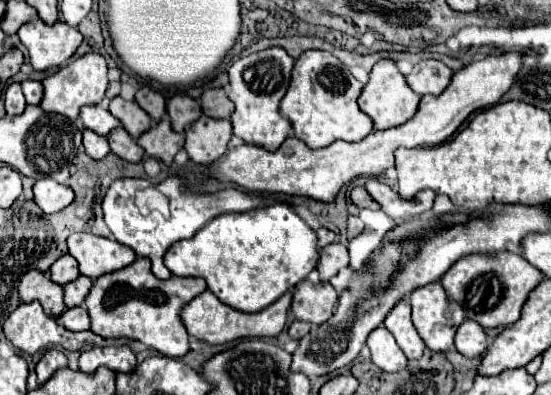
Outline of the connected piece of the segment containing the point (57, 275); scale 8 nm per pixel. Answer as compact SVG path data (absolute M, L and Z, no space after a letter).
M70 254L60 256L60 258L52 264L52 268L50 268L50 280L56 282L56 284L60 284L60 286L70 284L70 282L76 280L78 276L80 276L80 272L78 272L78 266L76 266L76 260L72 260Z

